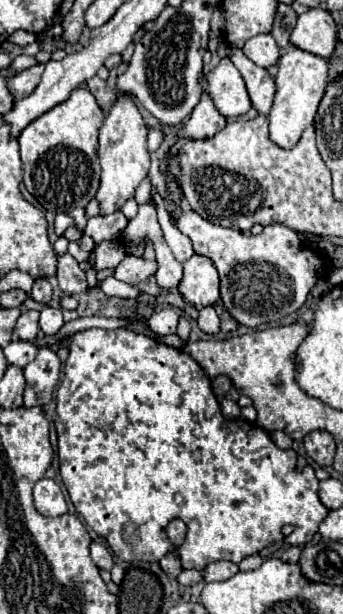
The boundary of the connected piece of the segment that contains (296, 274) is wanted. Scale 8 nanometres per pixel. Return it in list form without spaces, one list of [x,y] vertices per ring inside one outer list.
[[[174,210],[170,220],[192,240],[194,252],[216,262],[218,274],[222,278],[220,292],[224,306],[238,324],[250,328],[266,322],[278,322],[290,312],[298,310],[306,302],[308,292],[324,270],[324,258],[302,246],[296,232],[280,224],[266,226],[260,236],[244,236],[240,230],[216,226],[192,210]]]

